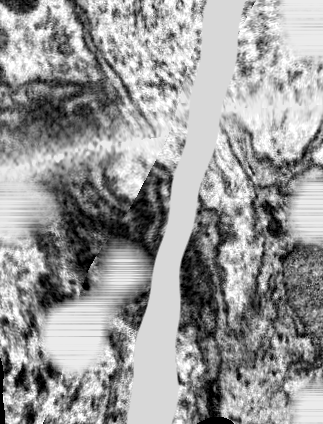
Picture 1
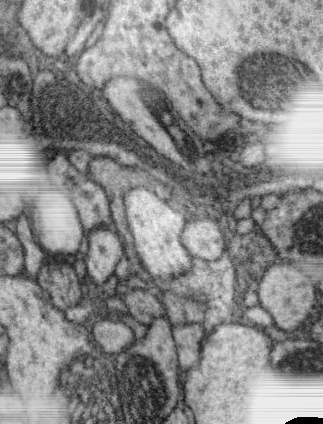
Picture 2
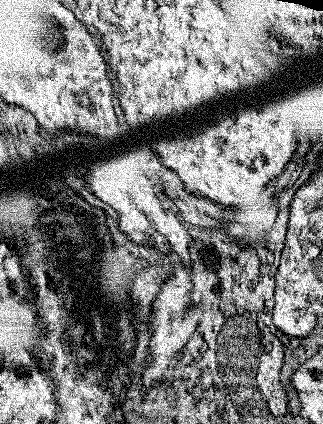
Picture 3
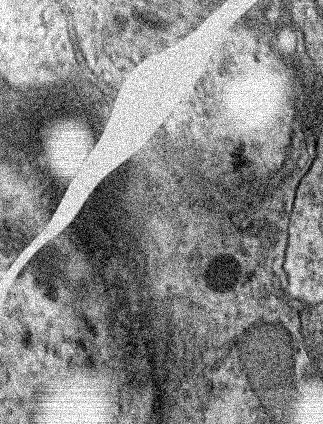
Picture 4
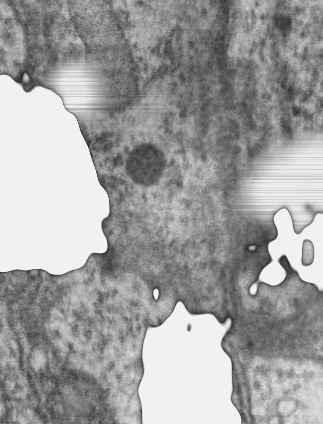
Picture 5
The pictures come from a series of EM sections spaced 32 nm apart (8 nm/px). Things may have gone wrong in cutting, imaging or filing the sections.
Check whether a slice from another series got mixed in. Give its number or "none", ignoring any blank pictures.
2

